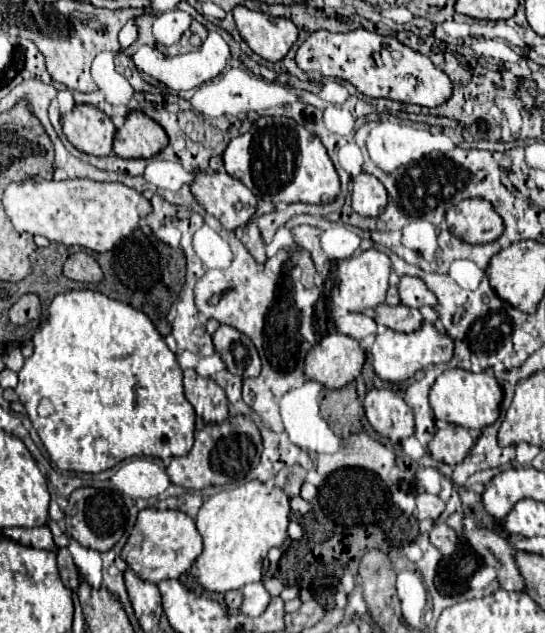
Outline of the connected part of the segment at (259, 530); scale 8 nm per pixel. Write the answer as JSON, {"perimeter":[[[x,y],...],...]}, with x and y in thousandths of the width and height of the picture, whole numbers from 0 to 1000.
{"perimeter":[[[459,760],[426,776],[382,785],[360,814],[360,836],[374,852],[374,867],[352,893],[360,918],[382,937],[415,937],[477,918],[484,880],[499,864],[514,864],[528,848],[528,814],[532,788],[514,769],[495,763]]]}

